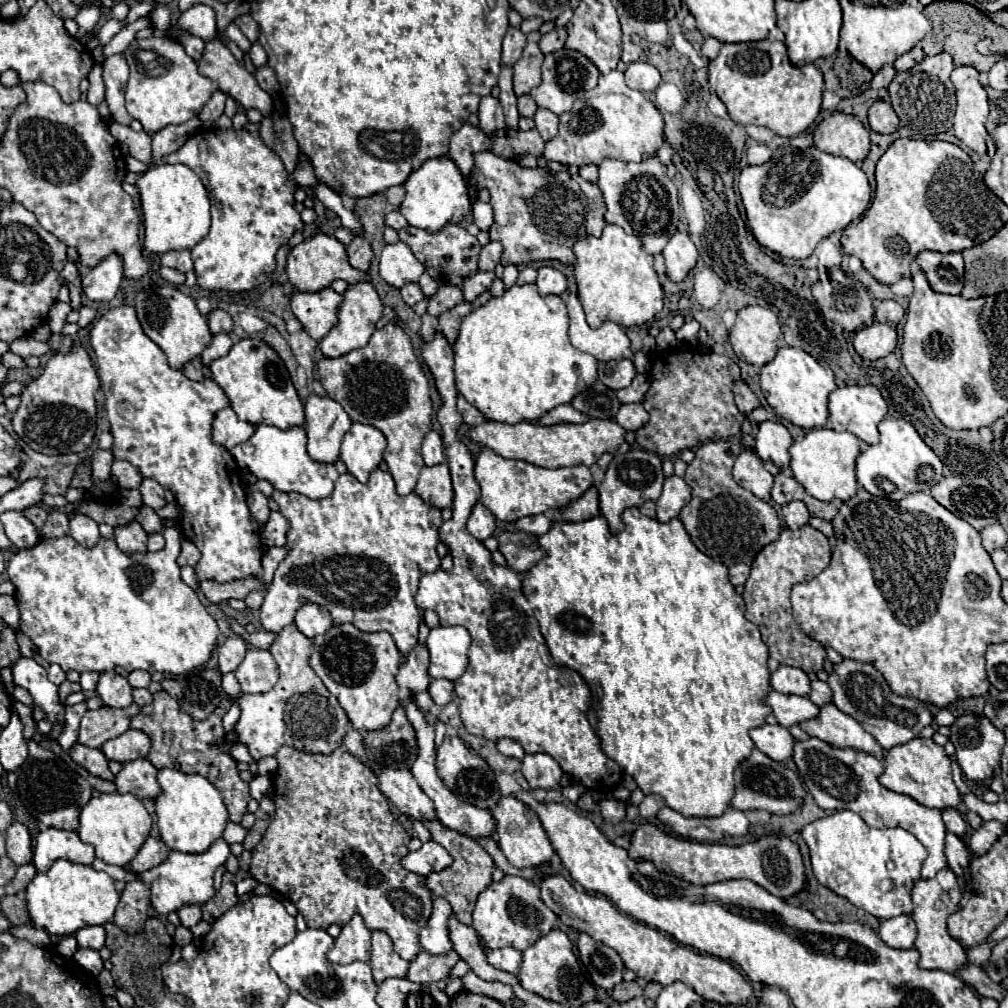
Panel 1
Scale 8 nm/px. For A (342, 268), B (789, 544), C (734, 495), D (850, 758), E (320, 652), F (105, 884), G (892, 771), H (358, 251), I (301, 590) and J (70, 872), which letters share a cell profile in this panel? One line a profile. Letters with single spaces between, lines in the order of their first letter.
A
B
C
D
E
F J
G
H
I

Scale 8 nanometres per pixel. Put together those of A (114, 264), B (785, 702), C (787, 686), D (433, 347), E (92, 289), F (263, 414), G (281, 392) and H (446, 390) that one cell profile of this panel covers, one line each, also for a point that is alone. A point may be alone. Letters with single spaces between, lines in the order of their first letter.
A E
B
C
D H
F G

